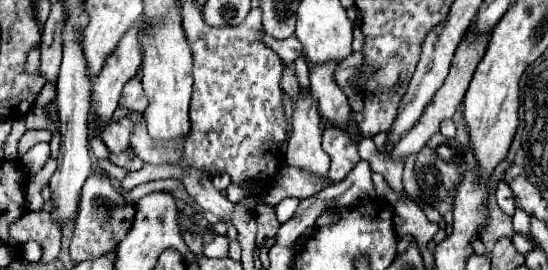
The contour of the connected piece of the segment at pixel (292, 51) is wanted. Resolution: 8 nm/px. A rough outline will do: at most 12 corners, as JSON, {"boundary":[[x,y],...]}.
{"boundary":[[296,36],[264,42],[284,60],[304,58],[302,44]]}

